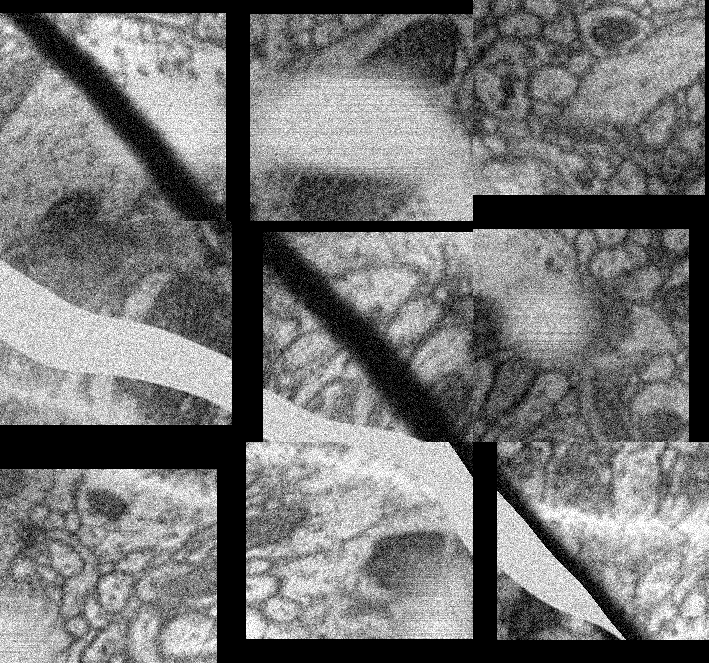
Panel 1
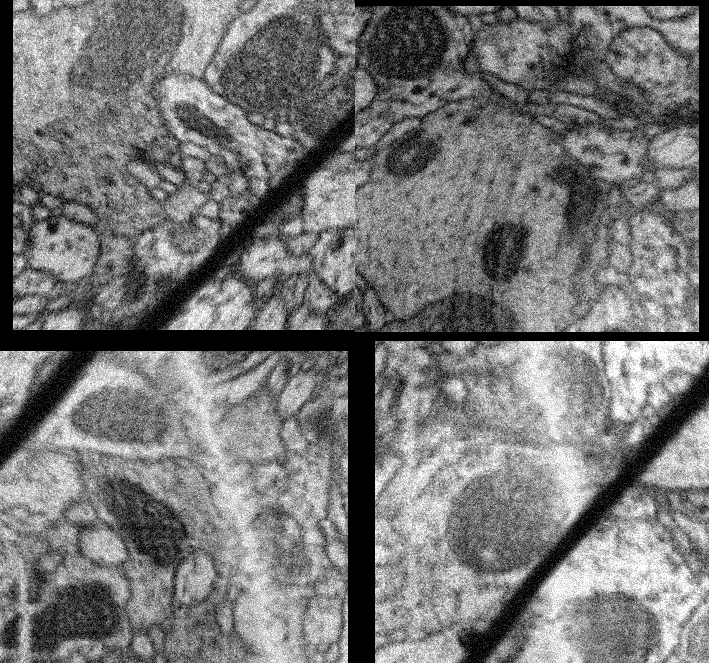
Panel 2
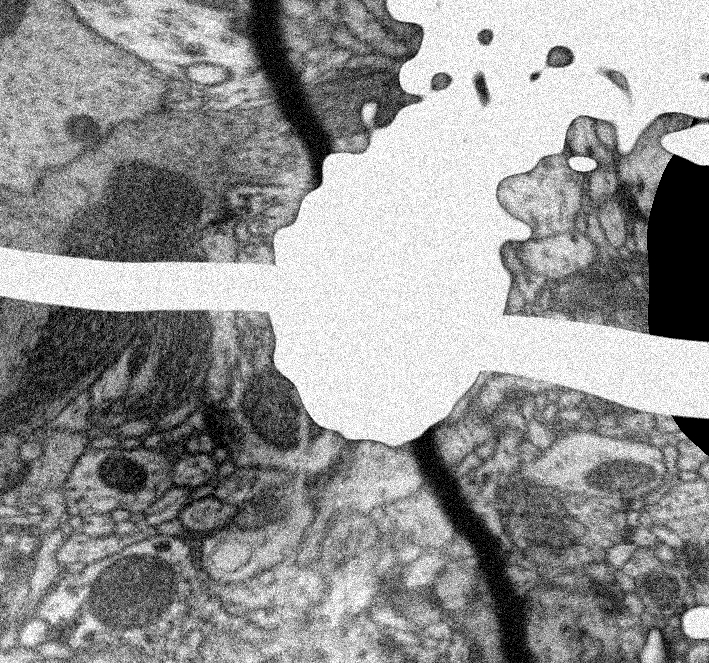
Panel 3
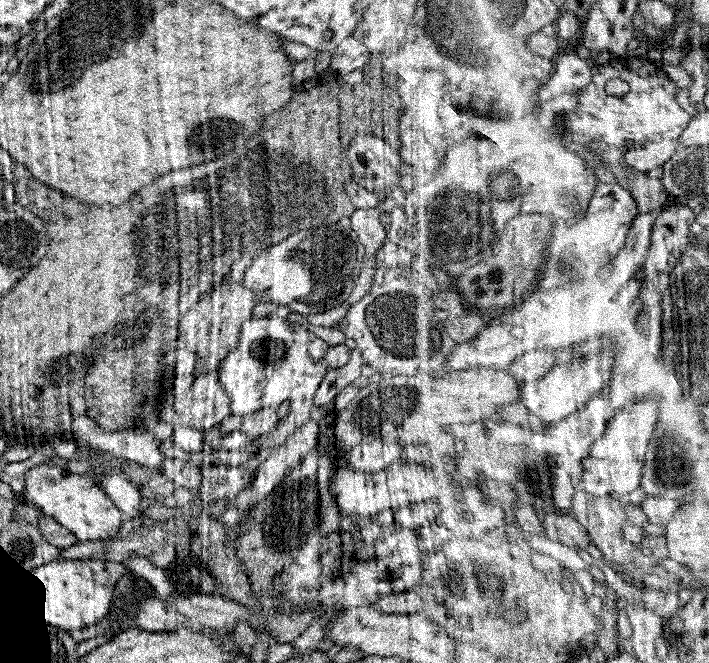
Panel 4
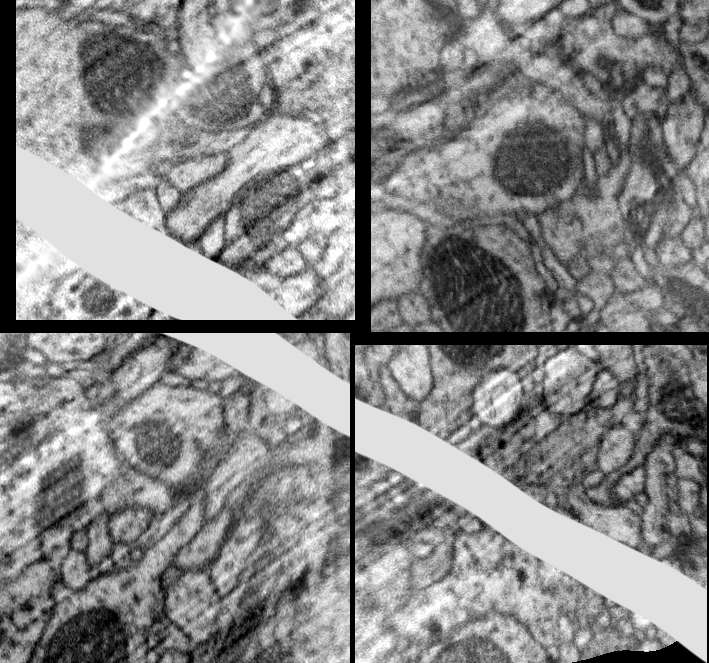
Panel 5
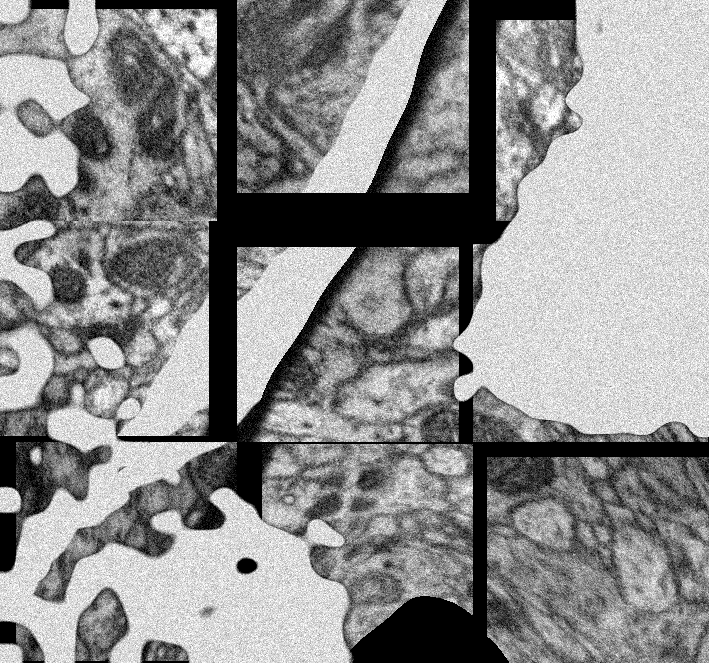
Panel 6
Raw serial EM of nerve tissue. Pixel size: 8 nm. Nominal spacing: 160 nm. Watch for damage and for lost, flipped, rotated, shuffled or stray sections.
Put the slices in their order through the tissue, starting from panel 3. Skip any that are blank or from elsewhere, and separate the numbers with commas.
3, 4, 1, 2, 6, 5

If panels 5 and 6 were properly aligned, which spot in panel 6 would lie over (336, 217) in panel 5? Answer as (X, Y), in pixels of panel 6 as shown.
(317, 367)

